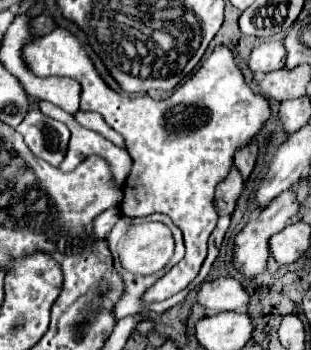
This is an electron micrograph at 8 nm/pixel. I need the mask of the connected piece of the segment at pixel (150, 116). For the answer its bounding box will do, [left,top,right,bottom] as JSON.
[22,28,270,304]

